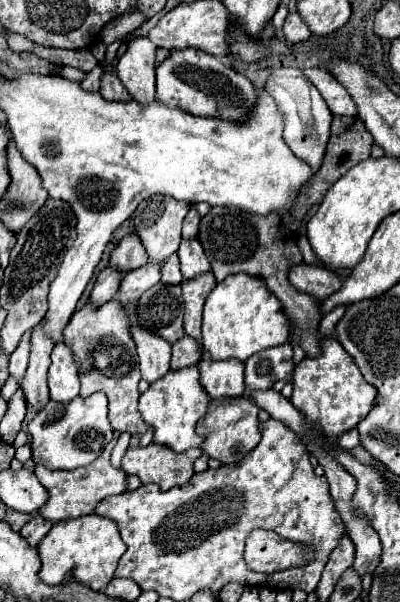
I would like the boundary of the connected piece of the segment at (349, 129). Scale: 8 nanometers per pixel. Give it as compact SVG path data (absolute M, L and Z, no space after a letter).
M333 116L331 136L329 136L329 142L327 142L327 150L325 150L325 158L323 158L323 164L321 164L321 170L311 178L311 182L303 190L303 196L297 200L295 218L301 220L305 216L305 212L309 210L309 206L321 204L325 194L327 194L327 190L341 176L345 176L357 162L363 162L363 160L367 160L371 156L371 146L373 146L373 138L365 130L365 126L363 126L363 122L359 118L355 118L355 116Z

